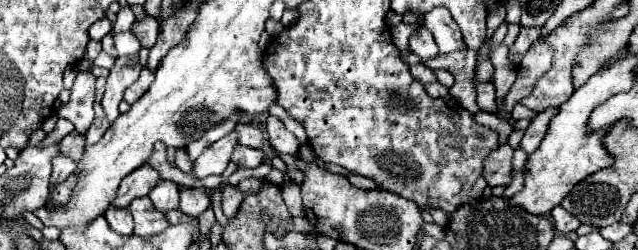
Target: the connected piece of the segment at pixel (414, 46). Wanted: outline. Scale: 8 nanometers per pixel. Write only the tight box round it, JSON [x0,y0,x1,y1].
[410,27,438,63]

